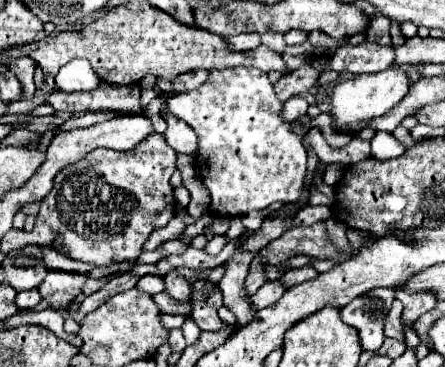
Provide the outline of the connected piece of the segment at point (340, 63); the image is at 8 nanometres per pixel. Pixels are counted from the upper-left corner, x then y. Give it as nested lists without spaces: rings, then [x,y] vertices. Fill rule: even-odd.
[[[361,42],[357,46],[339,46],[337,52],[329,58],[329,62],[321,68],[321,72],[335,70],[335,72],[349,72],[349,74],[371,74],[381,72],[393,64],[393,50],[391,46],[381,46],[377,42]]]

